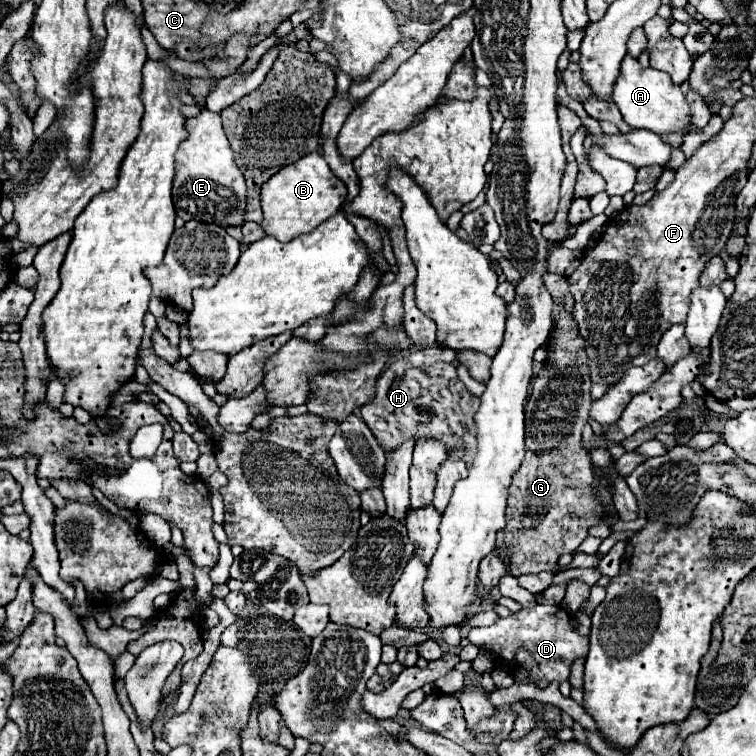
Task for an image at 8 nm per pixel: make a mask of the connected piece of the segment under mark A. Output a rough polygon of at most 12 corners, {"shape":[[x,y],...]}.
{"shape":[[622,60],[612,94],[624,122],[688,134],[690,106],[672,78]]}

